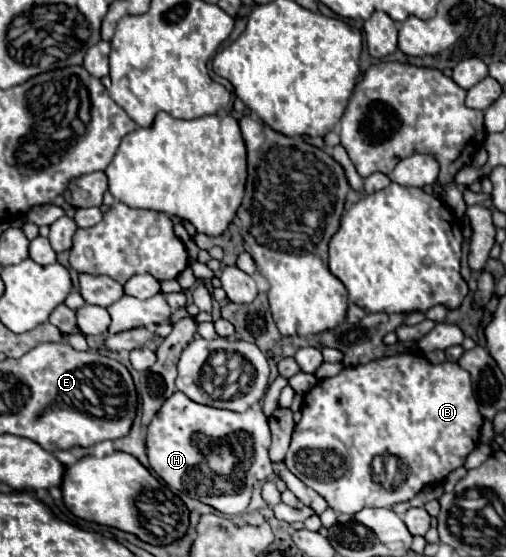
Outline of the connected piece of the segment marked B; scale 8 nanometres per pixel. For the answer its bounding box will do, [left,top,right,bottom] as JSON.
[285,354,483,514]

